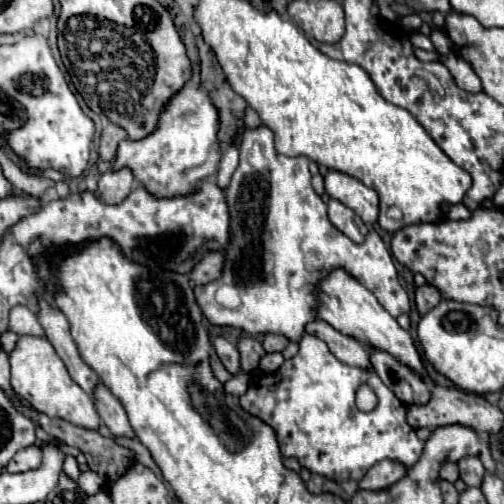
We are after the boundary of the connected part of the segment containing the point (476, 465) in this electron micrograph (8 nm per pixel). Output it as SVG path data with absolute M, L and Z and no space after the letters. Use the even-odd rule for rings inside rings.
M468 456L468 458L460 460L458 468L460 468L460 478L466 482L466 486L480 486L482 484L486 470L476 456Z

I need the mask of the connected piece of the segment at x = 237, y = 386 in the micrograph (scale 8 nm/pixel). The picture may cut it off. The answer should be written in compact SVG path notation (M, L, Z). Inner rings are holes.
M240 372L240 374L232 376L232 380L228 380L228 382L224 384L224 390L226 390L230 396L238 398L238 396L242 396L242 394L248 390L248 384L250 384L250 374Z

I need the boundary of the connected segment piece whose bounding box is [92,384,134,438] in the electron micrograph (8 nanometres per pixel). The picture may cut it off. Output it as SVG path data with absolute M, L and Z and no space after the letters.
M98 384L94 388L92 398L94 398L94 406L98 410L100 420L108 426L108 430L114 436L134 438L134 432L132 432L132 426L128 422L128 416L126 416L124 406L112 396L112 392L108 392L108 388L104 384Z

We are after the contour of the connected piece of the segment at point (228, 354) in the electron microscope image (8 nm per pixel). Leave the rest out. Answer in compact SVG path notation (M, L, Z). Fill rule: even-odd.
M218 336L214 340L214 350L216 350L218 358L222 360L222 364L228 368L228 372L236 374L240 370L240 354L232 342L228 342L224 336Z

